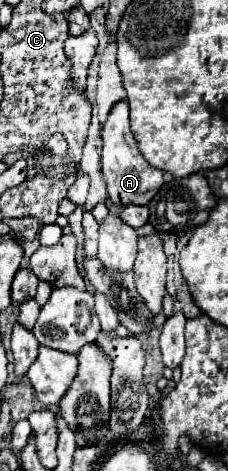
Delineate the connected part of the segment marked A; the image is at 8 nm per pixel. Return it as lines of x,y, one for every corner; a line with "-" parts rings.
118,101
112,107
112,111
102,127
102,141
104,141
102,173
104,173
106,185
108,185
110,199
116,205
146,205
158,193
158,189
164,185
164,179
162,179
162,171
150,167
150,163
146,163
146,159
138,151
138,145
134,143
126,101

